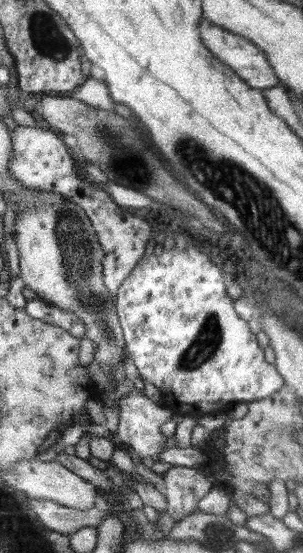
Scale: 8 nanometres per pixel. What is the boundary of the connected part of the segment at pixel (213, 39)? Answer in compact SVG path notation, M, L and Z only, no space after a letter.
M204 18L200 22L200 37L202 37L202 43L208 47L208 50L212 51L224 64L230 66L244 82L248 83L248 86L261 90L272 88L272 86L284 86L284 84L280 84L280 77L274 73L266 53L256 46L256 43L252 43L252 41L248 41L248 39L234 34L232 31L216 26Z

